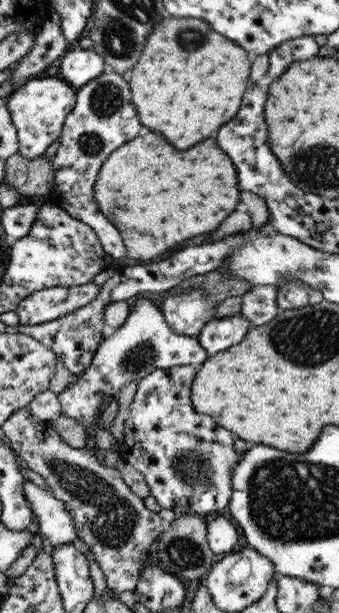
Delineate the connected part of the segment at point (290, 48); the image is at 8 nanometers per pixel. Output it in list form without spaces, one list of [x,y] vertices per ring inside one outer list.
[[[304,35],[283,42],[268,53],[271,65],[269,65],[269,73],[267,75],[271,77],[271,81],[275,81],[295,61],[309,60],[313,56],[317,56],[319,48],[314,36]]]

